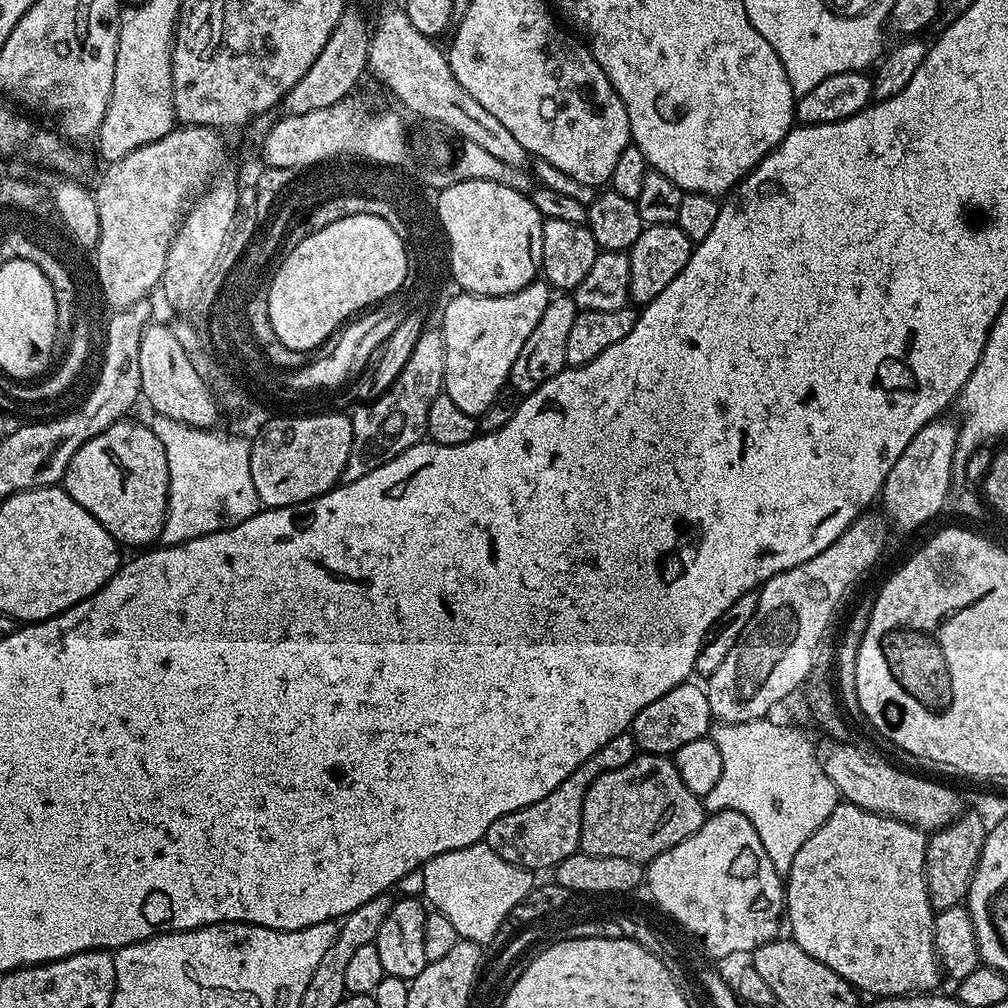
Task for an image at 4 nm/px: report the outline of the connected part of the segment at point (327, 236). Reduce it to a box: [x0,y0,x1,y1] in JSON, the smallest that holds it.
[268,213,407,354]

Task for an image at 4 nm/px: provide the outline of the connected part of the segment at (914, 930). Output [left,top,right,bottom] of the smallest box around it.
[786,802,942,998]

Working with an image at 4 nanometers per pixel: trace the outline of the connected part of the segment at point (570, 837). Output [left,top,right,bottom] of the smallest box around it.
[483,731,638,870]

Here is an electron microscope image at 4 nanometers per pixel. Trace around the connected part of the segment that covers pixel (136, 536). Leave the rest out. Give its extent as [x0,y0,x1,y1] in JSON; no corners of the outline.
[62,418,168,546]

